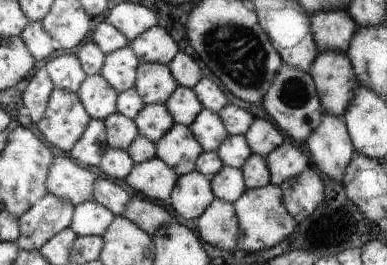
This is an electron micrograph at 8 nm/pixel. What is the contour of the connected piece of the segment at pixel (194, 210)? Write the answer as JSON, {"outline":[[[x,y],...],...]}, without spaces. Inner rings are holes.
{"outline":[[[197,170],[181,178],[171,203],[182,217],[196,220],[211,208],[216,198],[213,178]]]}

